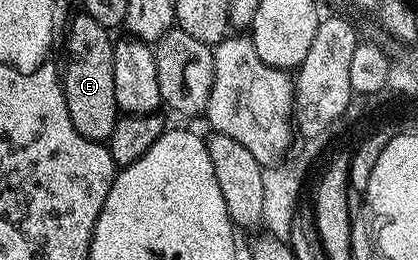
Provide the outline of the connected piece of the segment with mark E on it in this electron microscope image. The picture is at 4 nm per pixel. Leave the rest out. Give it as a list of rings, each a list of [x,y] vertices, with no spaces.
[[[86,17],[75,19],[67,31],[67,64],[61,67],[61,82],[65,101],[69,105],[69,117],[73,117],[73,127],[81,133],[81,137],[89,137],[93,141],[102,143],[110,139],[113,125],[121,112],[117,105],[117,93],[113,93],[113,53],[115,43],[111,39],[112,32],[108,28],[97,25],[97,21]]]

